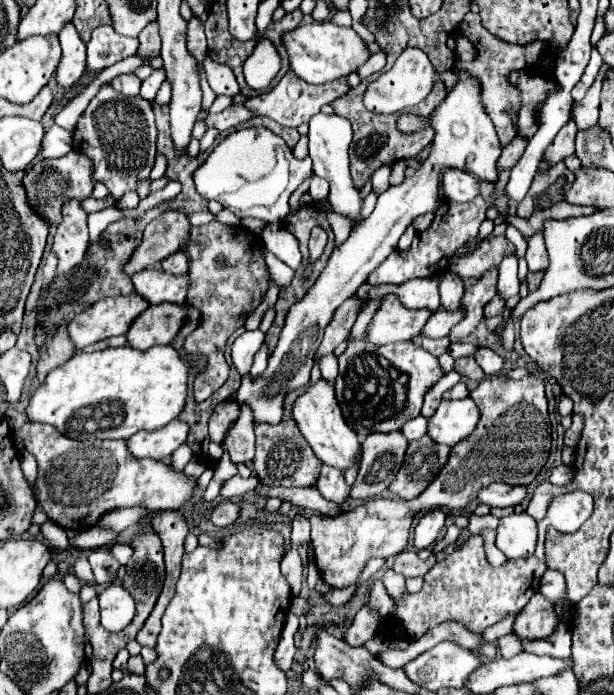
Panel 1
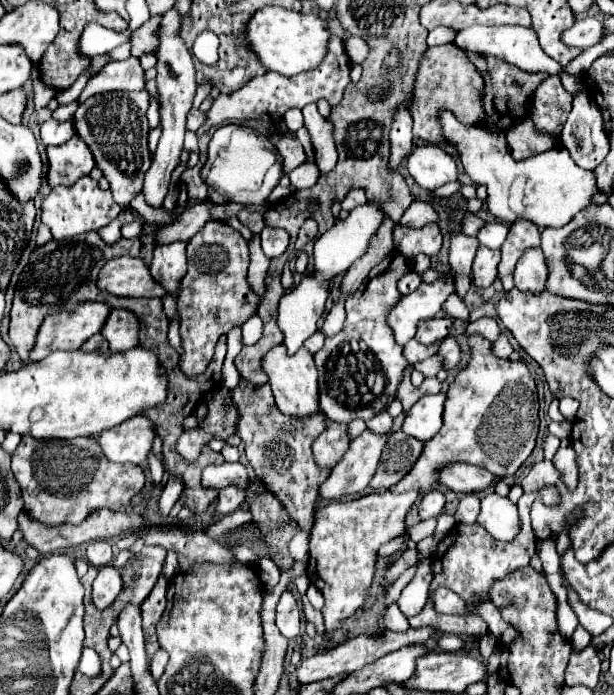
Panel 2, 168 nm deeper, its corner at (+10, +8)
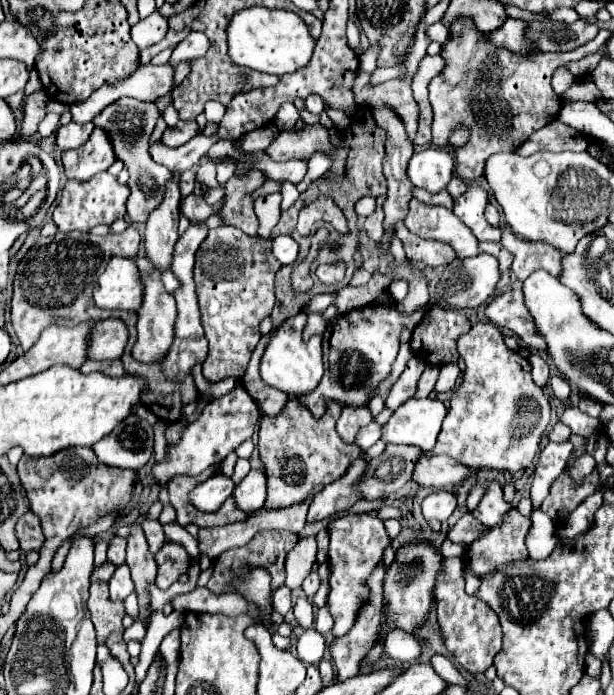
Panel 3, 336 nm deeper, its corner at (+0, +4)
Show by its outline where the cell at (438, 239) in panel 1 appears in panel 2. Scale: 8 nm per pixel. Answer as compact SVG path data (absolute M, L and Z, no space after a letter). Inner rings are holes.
M391 251L385 261L373 267L361 289L345 301L345 327L337 335L327 337L325 347L315 355L319 369L319 407L331 421L369 421L385 411L395 399L409 361L403 355L403 347L395 343L393 331L385 321L379 321L379 313L387 315L387 311L401 299L397 281L411 269L411 261L401 257L399 251Z

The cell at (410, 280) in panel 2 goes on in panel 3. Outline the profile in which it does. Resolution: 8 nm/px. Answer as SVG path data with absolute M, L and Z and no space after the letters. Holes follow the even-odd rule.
M400 280L397 282L392 282L389 285L389 292L395 299L395 301L399 302L402 301L408 292L408 284L404 280Z

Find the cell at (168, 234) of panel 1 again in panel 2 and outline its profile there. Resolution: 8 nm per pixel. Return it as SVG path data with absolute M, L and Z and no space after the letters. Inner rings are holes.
M203 201L199 205L185 209L183 215L179 215L179 219L175 223L169 223L155 233L155 239L153 239L155 247L161 247L161 245L167 245L173 241L189 241L189 237L193 237L211 219L209 207L211 207L211 203Z

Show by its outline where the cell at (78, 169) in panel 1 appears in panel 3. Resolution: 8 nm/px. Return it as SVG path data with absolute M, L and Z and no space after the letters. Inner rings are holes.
M95 127L87 143L75 151L63 151L63 167L69 179L89 181L93 175L107 171L115 163L111 141L101 127Z

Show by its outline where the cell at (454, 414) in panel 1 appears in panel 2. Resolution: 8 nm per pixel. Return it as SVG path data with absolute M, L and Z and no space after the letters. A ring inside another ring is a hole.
M447 393L437 395L425 395L421 397L409 411L403 421L403 431L411 437L417 437L421 441L429 441L429 437L435 437L441 431L443 423L443 405L445 405Z

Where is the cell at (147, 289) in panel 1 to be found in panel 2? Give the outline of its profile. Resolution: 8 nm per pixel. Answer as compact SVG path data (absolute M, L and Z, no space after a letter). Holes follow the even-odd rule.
M117 257L107 261L99 273L97 287L119 297L163 297L165 289L153 281L149 267L137 257Z

